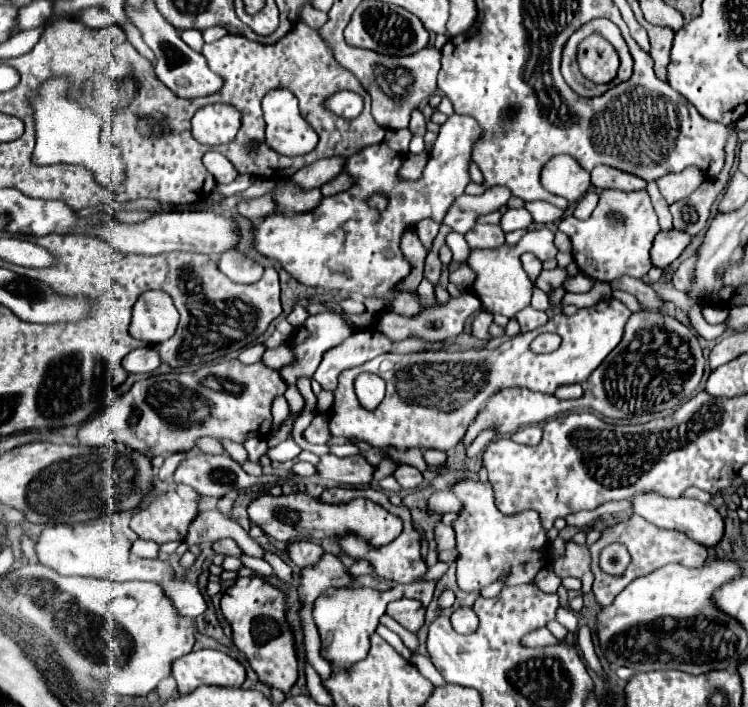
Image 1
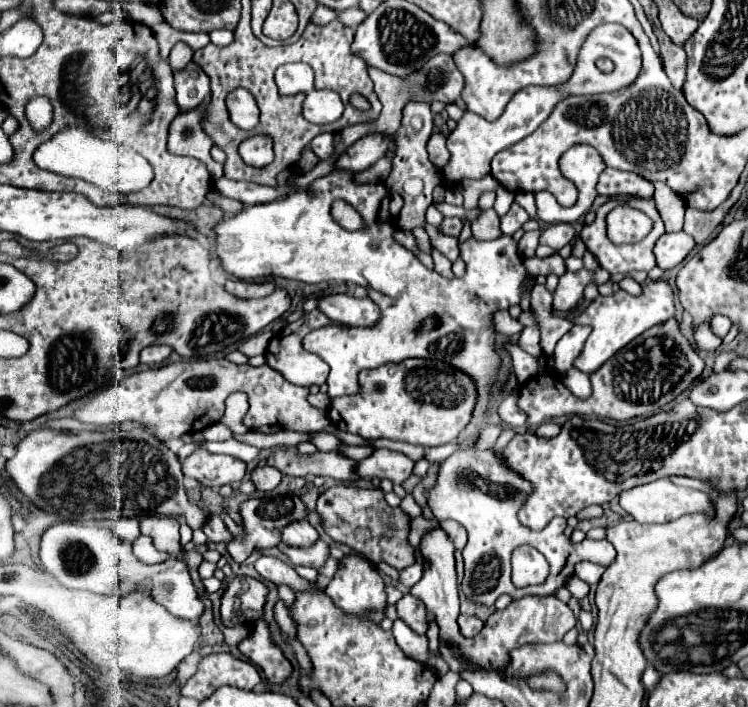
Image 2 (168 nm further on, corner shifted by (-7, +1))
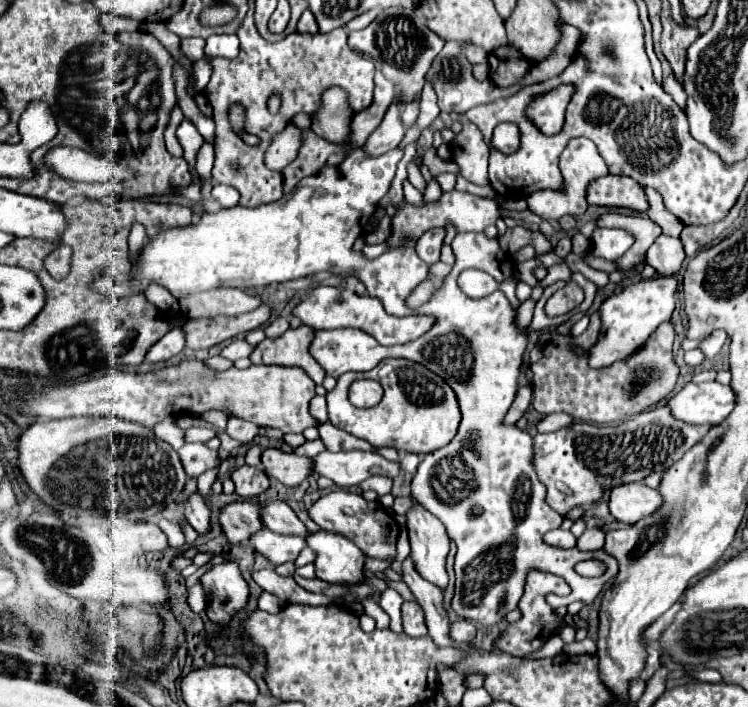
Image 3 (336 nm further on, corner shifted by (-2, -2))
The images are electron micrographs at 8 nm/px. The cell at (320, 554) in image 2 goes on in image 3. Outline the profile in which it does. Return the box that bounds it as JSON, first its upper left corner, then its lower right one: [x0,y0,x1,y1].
[248,528,306,564]

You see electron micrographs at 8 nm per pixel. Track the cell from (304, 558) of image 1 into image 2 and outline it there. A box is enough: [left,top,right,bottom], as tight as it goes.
[283,521,319,547]

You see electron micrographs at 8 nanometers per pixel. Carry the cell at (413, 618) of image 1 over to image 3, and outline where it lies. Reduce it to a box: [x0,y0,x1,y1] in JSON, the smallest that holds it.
[402,602,428,636]

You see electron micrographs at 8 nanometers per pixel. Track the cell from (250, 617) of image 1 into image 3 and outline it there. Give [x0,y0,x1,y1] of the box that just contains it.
[200,562,248,622]

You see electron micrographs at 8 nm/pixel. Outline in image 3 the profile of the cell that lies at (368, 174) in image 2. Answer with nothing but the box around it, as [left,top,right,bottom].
[400,80,440,146]

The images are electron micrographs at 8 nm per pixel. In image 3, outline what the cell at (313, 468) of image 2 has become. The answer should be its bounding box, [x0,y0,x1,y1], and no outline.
[262,448,310,486]

